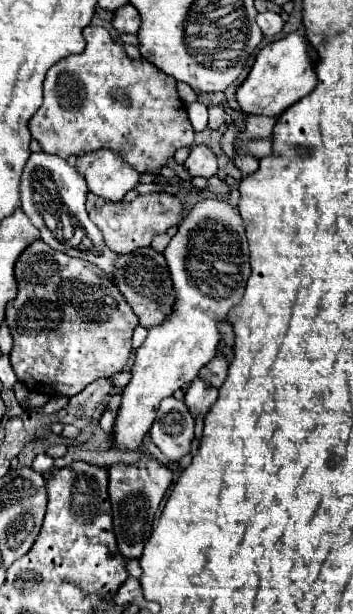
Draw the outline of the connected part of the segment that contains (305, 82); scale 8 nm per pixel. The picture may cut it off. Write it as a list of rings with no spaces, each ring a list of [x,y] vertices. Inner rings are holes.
[[[291,33],[279,41],[265,45],[247,75],[247,79],[237,87],[239,111],[247,115],[269,115],[279,117],[287,107],[309,95],[317,85],[317,75],[307,51],[307,39]]]

